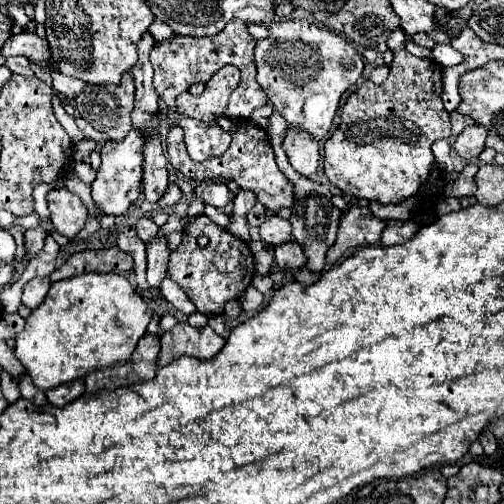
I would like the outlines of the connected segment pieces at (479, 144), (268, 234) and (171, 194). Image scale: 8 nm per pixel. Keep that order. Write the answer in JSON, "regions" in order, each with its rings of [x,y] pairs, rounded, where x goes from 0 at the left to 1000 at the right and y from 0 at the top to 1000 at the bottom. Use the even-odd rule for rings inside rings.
{"regions":[[[[935,248],[935,252],[923,252],[911,268],[907,268],[907,280],[903,280],[903,300],[911,304],[911,312],[919,315],[942,315],[950,312],[950,304],[962,296],[962,272],[966,272],[966,260],[962,252],[950,252],[950,248]]],[[[538,427],[522,438],[522,446],[514,446],[514,462],[518,462],[518,478],[534,486],[554,486],[577,474],[577,442],[573,435]]],[[[335,367],[335,375],[331,375],[331,383],[319,391],[319,399],[315,399],[315,407],[319,413],[331,413],[347,407],[359,395],[359,377],[351,367]]]]}

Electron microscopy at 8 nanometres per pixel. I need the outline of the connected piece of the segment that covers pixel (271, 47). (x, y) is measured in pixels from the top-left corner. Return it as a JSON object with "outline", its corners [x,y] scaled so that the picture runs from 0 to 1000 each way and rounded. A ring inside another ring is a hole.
{"outline":[[[605,38],[538,46],[534,65],[534,73],[506,89],[510,161],[530,181],[546,220],[565,232],[569,248],[637,280],[653,264],[677,188],[716,153],[720,117],[685,77]]]}

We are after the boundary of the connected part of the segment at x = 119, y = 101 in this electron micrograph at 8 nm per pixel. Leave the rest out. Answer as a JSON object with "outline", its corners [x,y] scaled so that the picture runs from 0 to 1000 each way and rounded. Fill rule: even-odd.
{"outline":[[[244,149],[236,169],[173,169],[165,181],[165,236],[220,280],[248,276],[260,256],[268,200],[264,149]]]}

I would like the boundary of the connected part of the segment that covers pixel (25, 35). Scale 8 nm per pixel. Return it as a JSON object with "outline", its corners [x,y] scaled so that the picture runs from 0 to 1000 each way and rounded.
{"outline":[[[46,62],[38,69],[22,69],[10,89],[6,89],[6,109],[22,113],[22,109],[50,109],[54,117],[77,125],[85,137],[93,137],[93,121],[101,117],[97,109],[97,89],[93,81],[77,77],[65,62]]]}

